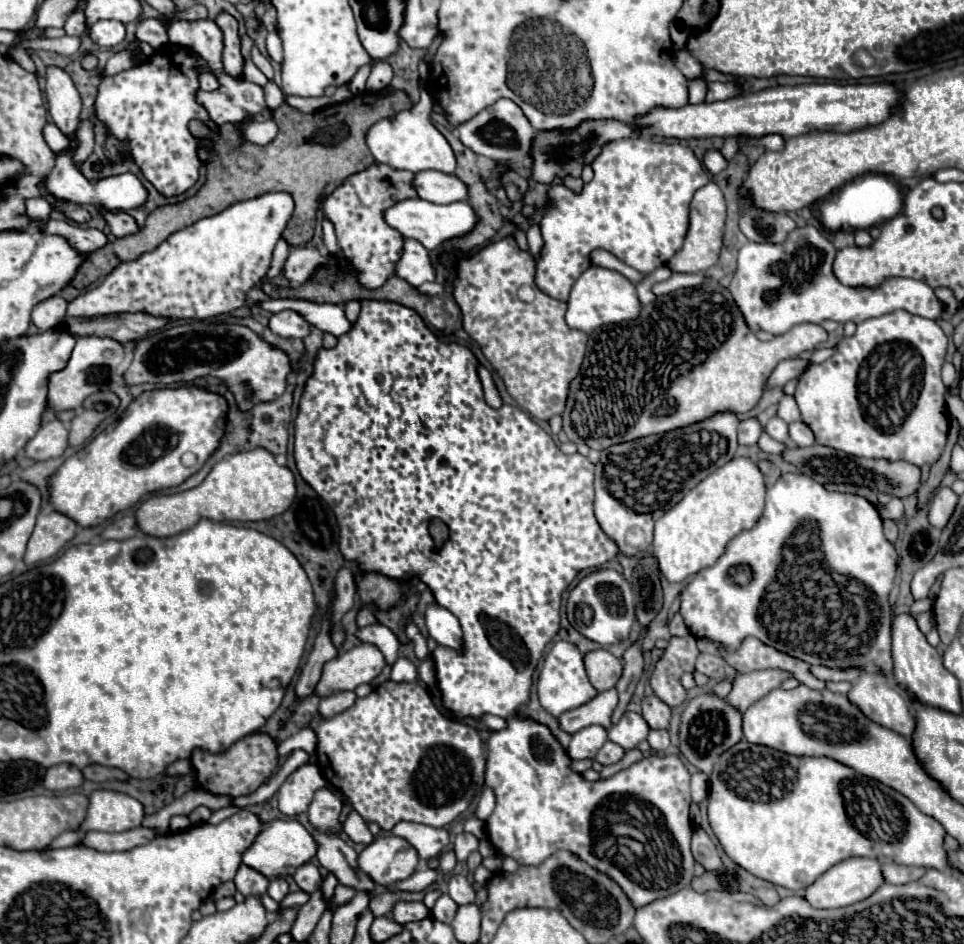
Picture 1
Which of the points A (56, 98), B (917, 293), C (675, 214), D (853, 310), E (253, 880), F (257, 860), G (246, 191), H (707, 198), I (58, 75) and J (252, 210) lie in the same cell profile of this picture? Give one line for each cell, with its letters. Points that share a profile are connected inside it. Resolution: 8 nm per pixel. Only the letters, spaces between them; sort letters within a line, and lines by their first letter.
A I
B D
C
E
F
G
H
J

